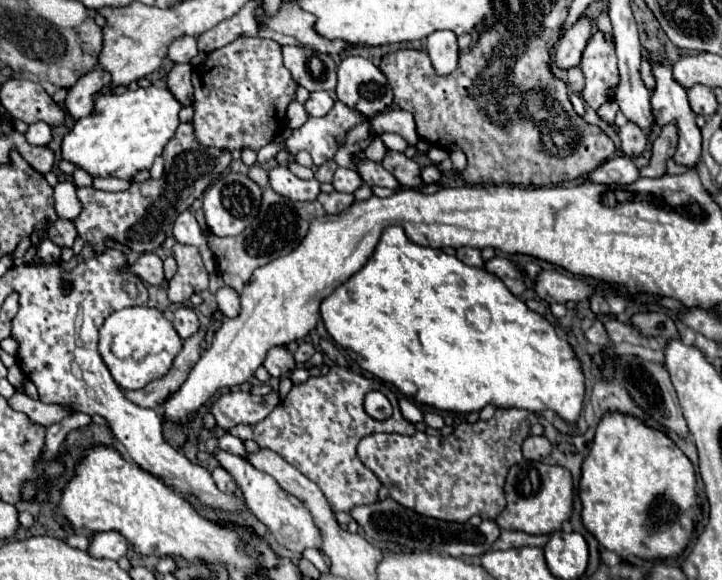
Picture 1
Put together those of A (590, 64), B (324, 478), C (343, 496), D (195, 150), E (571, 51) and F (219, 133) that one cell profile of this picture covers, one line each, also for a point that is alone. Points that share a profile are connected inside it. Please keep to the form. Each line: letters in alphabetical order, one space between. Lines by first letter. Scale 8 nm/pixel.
A
B C
D
E
F

